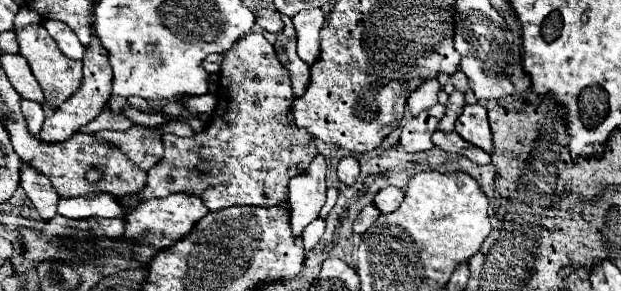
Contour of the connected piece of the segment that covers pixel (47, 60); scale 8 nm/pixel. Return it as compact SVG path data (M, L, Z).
M30 25L30 27L24 27L24 29L18 29L16 31L16 37L18 37L18 45L20 45L20 53L26 57L26 61L30 63L30 69L36 77L36 81L40 83L42 87L42 93L46 97L42 109L44 109L44 115L50 117L56 113L56 109L66 101L70 99L78 89L80 89L80 83L82 83L82 61L72 61L68 57L62 55L62 51L58 51L54 39L48 35L48 31L42 27L42 25Z

